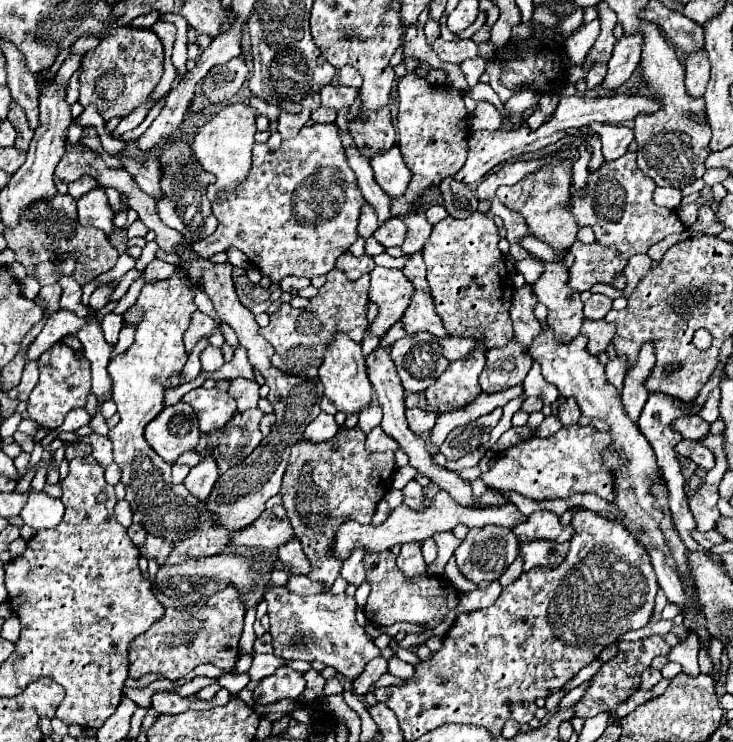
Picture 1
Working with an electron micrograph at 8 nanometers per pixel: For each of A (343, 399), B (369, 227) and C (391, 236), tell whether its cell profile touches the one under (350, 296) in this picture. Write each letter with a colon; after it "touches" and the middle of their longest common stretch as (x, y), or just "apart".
A: touches (329, 345)
B: apart
C: apart

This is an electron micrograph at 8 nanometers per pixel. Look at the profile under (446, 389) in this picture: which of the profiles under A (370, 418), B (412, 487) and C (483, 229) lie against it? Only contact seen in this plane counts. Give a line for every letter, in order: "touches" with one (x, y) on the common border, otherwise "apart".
A: apart
B: apart
C: touches (483, 343)

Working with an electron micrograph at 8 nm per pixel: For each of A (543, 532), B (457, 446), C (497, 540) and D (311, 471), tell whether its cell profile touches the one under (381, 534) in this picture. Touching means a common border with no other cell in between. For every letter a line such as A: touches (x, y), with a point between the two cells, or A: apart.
A: touches (517, 522)
B: apart
C: touches (490, 524)
D: touches (336, 531)

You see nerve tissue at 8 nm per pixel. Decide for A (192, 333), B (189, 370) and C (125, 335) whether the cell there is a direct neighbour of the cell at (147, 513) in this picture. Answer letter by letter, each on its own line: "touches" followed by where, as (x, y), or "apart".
A: touches (185, 332)
B: touches (185, 363)
C: touches (128, 347)

